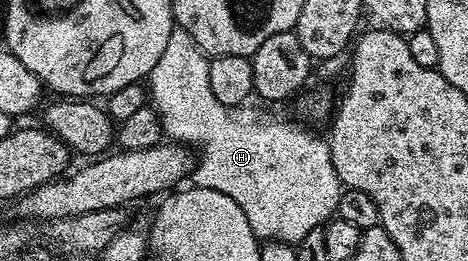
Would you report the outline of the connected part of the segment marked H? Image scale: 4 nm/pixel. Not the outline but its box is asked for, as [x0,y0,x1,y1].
[148,27,344,243]

